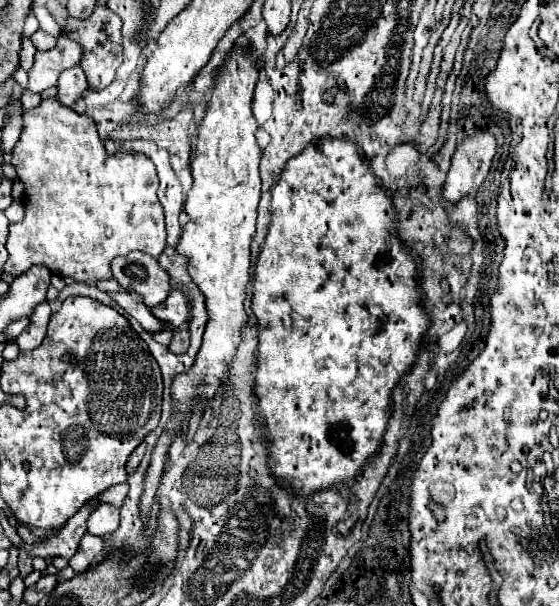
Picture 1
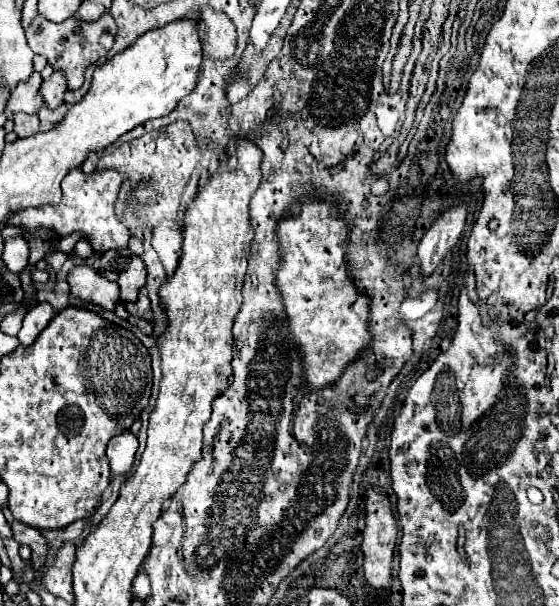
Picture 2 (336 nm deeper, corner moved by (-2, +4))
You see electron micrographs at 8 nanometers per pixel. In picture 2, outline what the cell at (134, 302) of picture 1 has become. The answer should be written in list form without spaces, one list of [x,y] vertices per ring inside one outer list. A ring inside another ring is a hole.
[[[76,265],[68,275],[66,281],[70,285],[70,293],[78,297],[80,301],[100,305],[102,309],[114,311],[118,303],[118,289],[116,283],[104,281],[92,267],[88,265]]]

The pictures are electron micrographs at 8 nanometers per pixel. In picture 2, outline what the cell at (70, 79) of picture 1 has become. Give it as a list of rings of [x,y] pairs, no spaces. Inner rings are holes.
[[[52,73],[50,79],[46,79],[40,87],[40,95],[44,97],[46,107],[56,109],[58,105],[64,103],[64,93],[66,93],[66,81],[64,81],[64,73]]]

